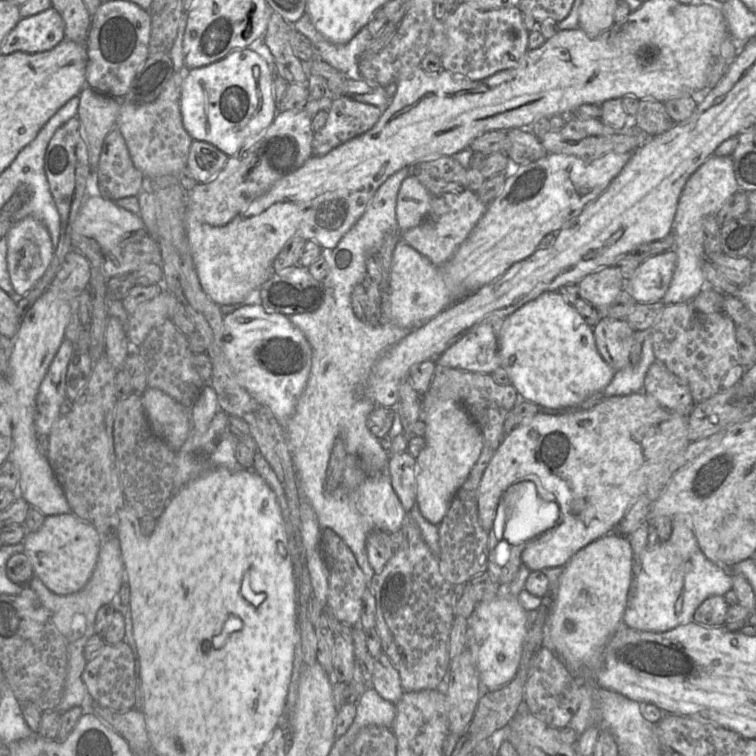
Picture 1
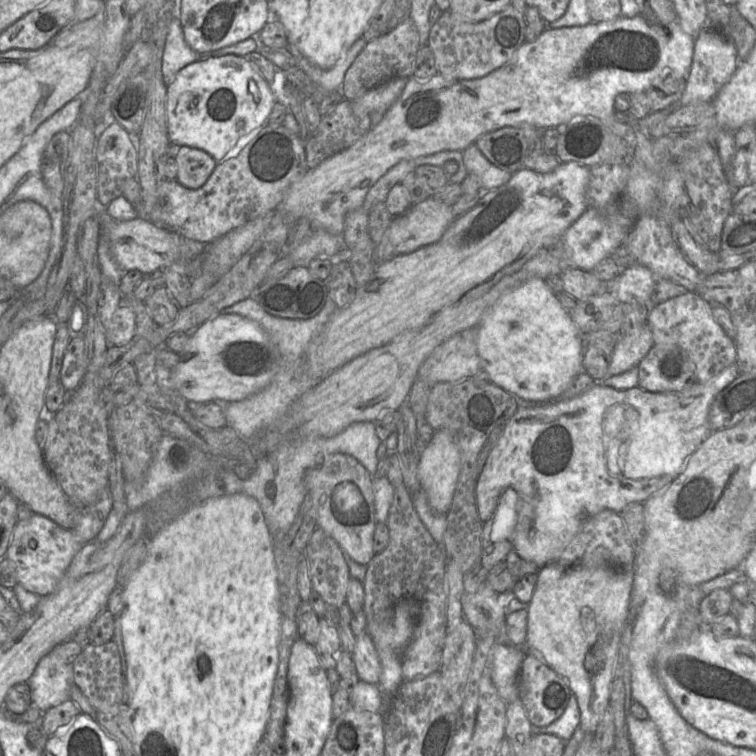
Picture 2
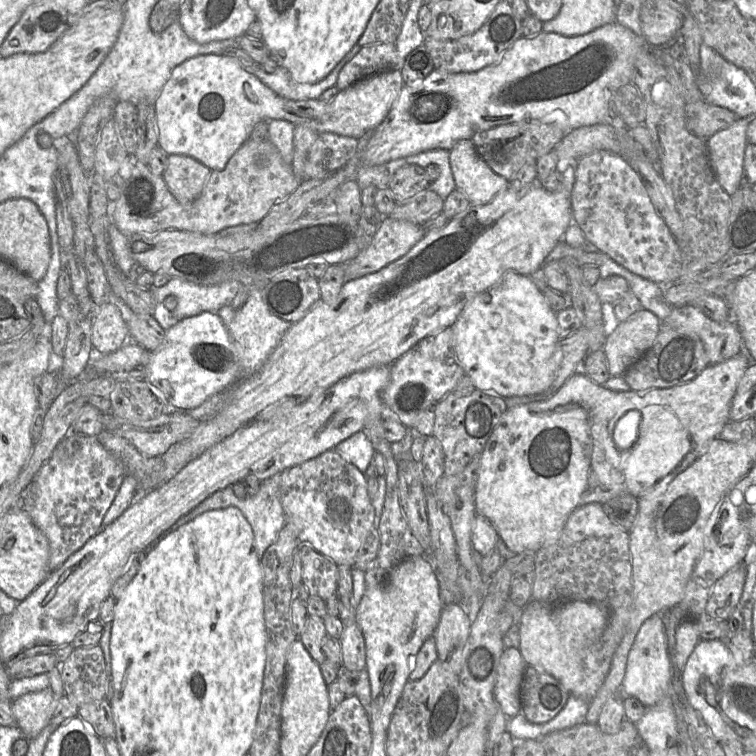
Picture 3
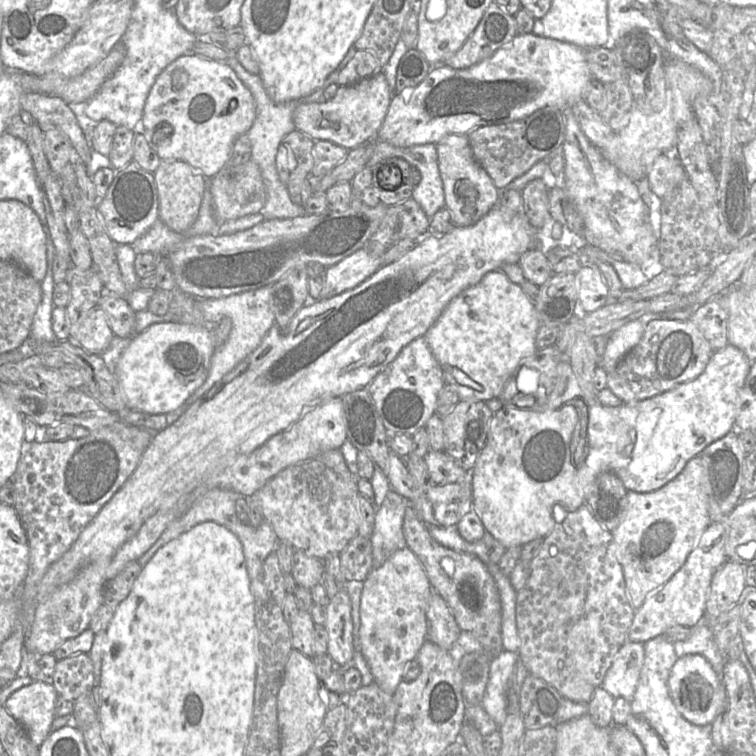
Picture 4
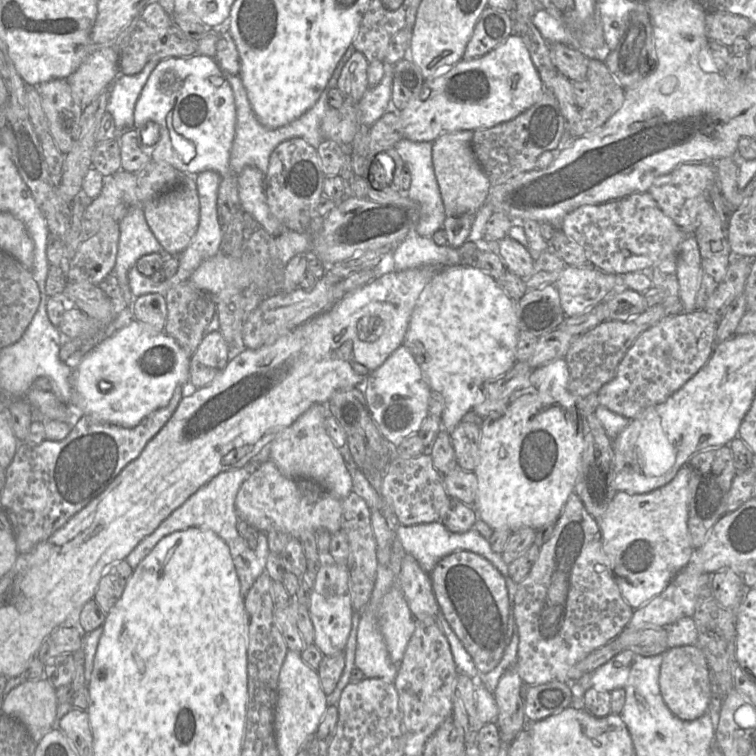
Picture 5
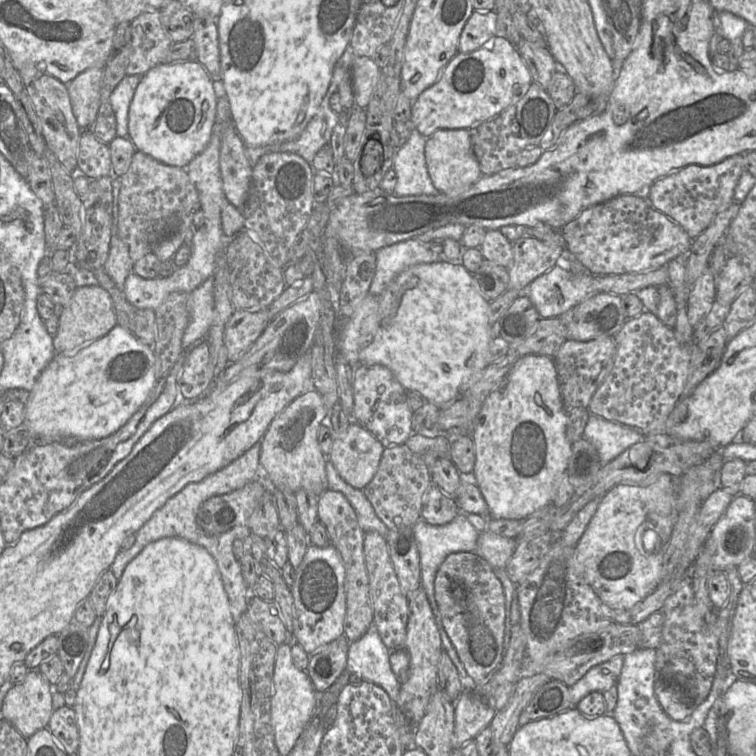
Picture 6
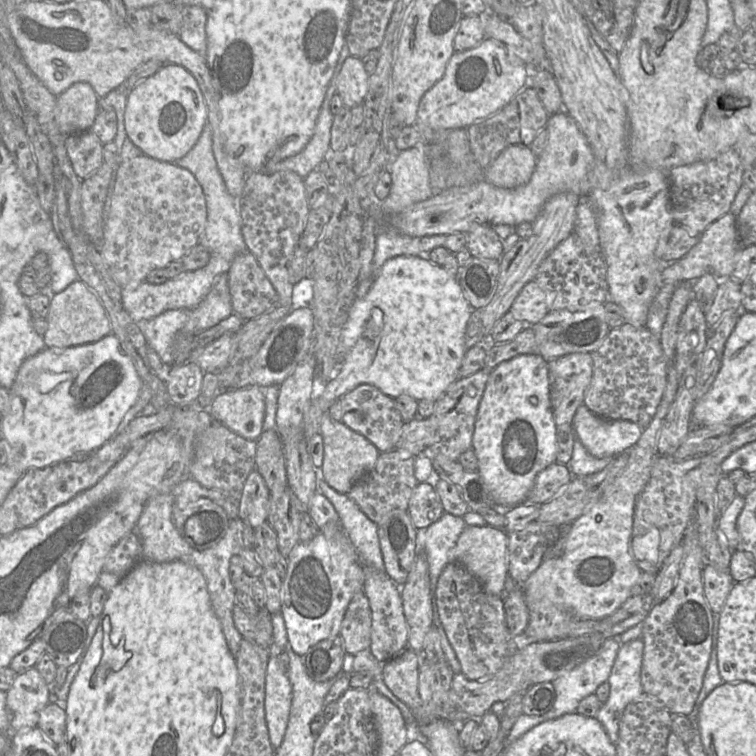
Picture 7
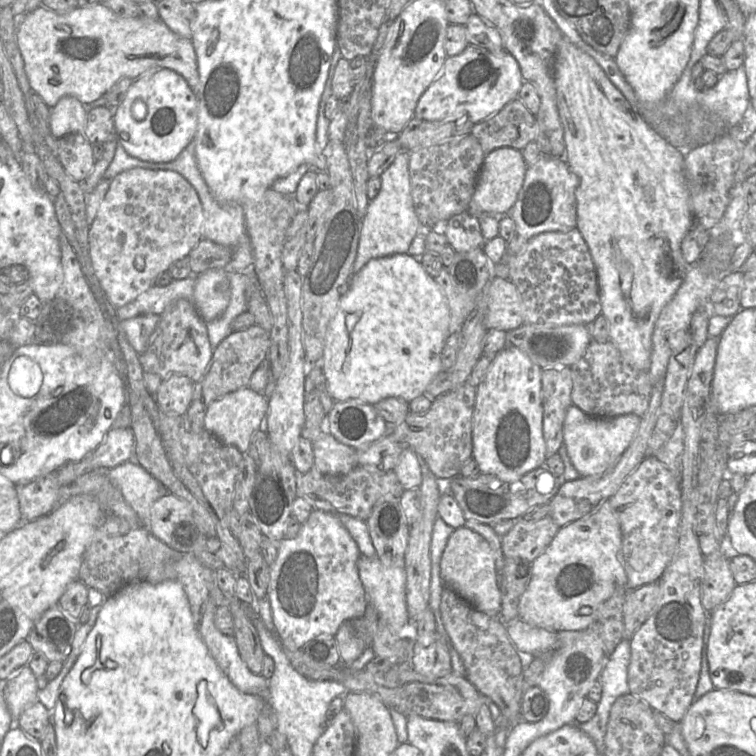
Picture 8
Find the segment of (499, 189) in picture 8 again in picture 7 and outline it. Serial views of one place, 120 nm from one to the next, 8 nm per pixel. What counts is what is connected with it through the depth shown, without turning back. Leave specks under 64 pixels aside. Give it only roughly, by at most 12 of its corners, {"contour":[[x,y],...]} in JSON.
{"contour":[[512,145],[485,169],[483,179],[502,188],[522,186],[537,159]]}

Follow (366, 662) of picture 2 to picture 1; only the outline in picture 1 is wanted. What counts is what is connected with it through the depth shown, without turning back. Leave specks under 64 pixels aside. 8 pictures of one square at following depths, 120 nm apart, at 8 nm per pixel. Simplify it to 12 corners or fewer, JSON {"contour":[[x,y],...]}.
{"contour":[[383,652],[374,657],[372,687],[394,705],[404,694]]}

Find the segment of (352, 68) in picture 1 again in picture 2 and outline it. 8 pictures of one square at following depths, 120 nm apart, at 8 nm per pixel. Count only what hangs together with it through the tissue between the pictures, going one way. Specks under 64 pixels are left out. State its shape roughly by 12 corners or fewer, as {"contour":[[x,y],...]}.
{"contour":[[357,39],[344,57],[322,69],[292,43],[296,64],[326,92],[339,90],[348,68],[366,46]]}

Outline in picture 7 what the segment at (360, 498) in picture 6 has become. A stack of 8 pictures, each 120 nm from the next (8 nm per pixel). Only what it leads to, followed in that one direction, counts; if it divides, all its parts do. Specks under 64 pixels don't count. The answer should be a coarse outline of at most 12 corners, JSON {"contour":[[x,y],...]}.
{"contour":[[321,467],[316,484],[335,507],[361,564],[385,571],[378,525],[345,493]]}

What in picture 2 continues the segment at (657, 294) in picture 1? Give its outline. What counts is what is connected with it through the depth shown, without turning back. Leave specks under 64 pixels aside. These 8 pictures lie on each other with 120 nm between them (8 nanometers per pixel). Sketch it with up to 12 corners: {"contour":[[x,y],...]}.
{"contour":[[646,266],[626,268],[610,292],[621,303],[652,305],[657,276]]}

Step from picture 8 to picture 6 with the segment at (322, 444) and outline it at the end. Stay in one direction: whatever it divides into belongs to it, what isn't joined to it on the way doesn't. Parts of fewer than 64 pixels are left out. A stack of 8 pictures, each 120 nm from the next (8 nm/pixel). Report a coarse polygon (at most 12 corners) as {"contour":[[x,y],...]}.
{"contour":[[351,421],[335,433],[328,461],[362,490],[384,449]]}

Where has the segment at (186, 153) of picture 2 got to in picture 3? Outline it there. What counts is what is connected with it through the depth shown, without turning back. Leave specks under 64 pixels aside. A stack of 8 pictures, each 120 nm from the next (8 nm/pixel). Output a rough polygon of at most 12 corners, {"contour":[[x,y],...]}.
{"contour":[[170,154],[162,177],[183,204],[201,194],[211,170]]}

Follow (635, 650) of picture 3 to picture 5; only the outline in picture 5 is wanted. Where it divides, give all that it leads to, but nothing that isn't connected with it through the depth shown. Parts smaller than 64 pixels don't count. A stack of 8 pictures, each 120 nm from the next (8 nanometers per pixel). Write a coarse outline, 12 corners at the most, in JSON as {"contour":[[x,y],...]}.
{"contour":[[624,650],[592,673],[590,688],[623,689],[635,654]]}

